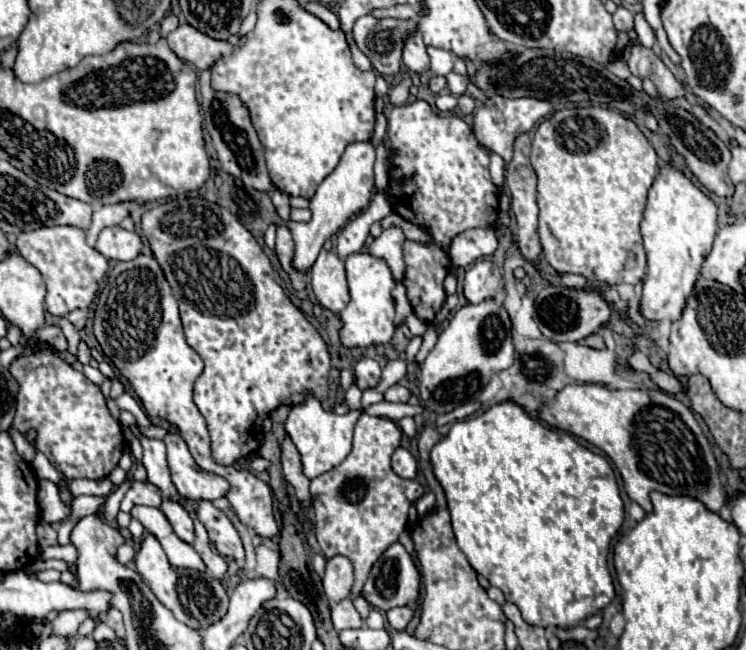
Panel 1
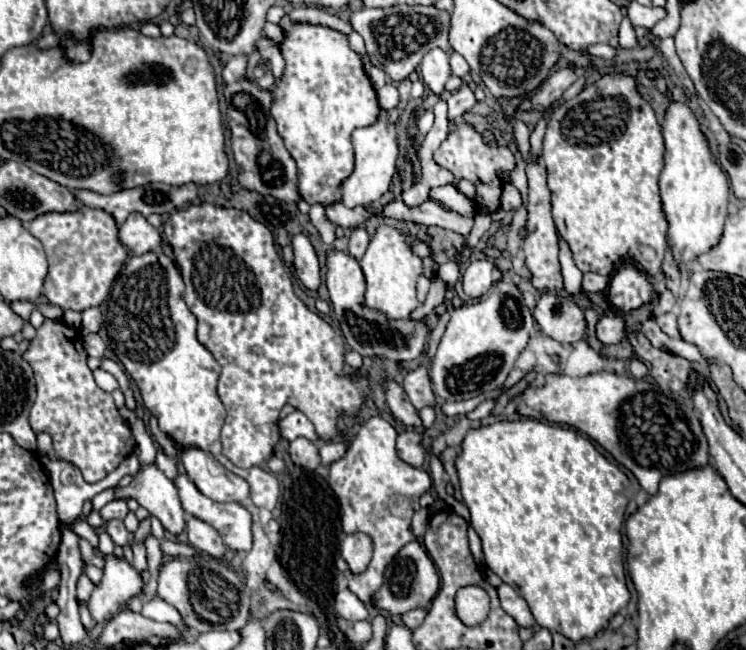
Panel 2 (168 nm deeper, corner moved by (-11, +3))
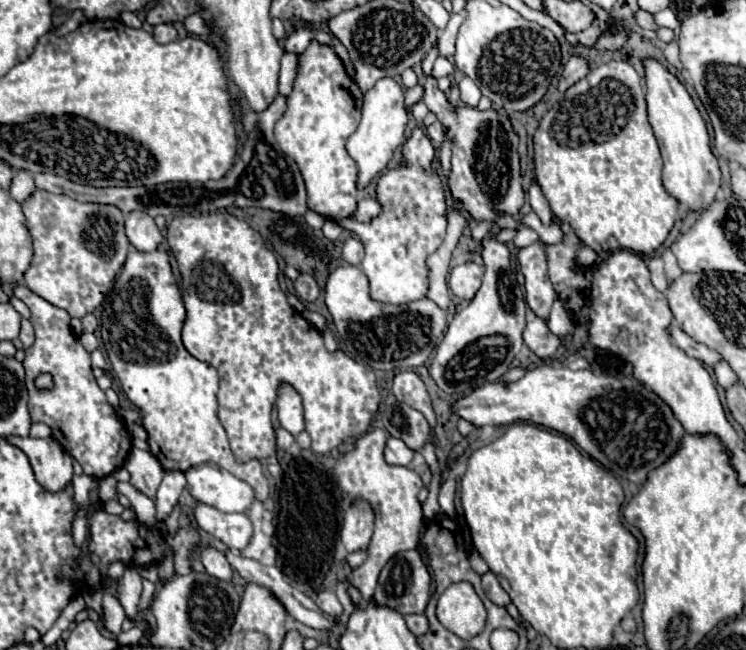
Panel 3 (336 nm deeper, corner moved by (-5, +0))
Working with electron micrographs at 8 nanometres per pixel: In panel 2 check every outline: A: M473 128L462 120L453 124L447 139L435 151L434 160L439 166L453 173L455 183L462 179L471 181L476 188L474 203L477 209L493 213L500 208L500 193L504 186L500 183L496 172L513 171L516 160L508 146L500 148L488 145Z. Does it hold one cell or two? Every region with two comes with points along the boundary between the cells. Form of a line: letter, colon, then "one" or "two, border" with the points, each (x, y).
A: one

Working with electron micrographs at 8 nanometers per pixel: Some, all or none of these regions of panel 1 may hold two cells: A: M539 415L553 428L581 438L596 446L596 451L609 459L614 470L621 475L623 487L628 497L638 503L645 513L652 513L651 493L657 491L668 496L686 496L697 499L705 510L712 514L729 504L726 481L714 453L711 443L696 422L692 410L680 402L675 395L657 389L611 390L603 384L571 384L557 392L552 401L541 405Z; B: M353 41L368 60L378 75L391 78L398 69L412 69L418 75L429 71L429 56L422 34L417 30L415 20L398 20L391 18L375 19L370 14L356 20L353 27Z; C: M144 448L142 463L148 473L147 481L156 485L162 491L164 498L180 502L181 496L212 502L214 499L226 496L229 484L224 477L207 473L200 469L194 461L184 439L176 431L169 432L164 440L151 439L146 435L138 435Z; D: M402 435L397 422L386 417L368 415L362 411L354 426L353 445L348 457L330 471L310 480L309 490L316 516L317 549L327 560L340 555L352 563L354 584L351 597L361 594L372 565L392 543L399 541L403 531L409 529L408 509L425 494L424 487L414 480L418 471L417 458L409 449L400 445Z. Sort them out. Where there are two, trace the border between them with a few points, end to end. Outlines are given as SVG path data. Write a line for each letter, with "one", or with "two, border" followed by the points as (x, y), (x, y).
A: one
B: two, border (416, 30), (412, 30), (404, 38), (400, 56), (402, 67)
C: two, border (163, 441), (166, 448), (166, 464), (171, 482), (181, 495)
D: two, border (401, 446), (390, 457), (391, 468), (402, 478), (413, 480)

